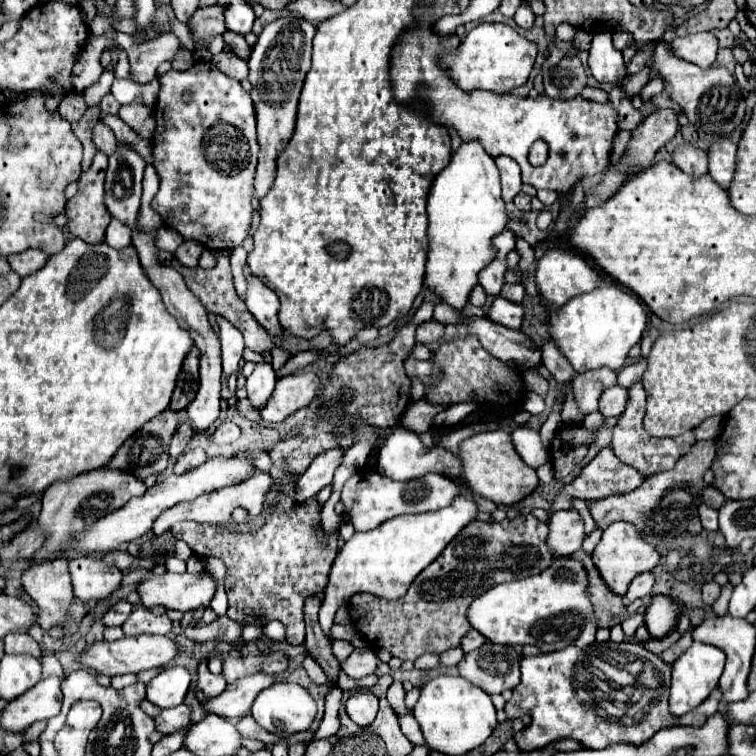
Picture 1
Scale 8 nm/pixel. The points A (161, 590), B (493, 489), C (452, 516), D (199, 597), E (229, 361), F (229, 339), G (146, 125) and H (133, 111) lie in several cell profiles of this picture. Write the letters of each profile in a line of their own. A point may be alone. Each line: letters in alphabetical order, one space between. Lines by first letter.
A D
B
C
E F
G H

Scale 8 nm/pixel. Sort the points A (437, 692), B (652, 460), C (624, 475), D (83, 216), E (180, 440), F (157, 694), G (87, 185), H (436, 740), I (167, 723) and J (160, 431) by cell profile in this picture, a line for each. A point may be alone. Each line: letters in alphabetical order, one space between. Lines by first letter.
A H
B
C
D G
E
F
I
J

